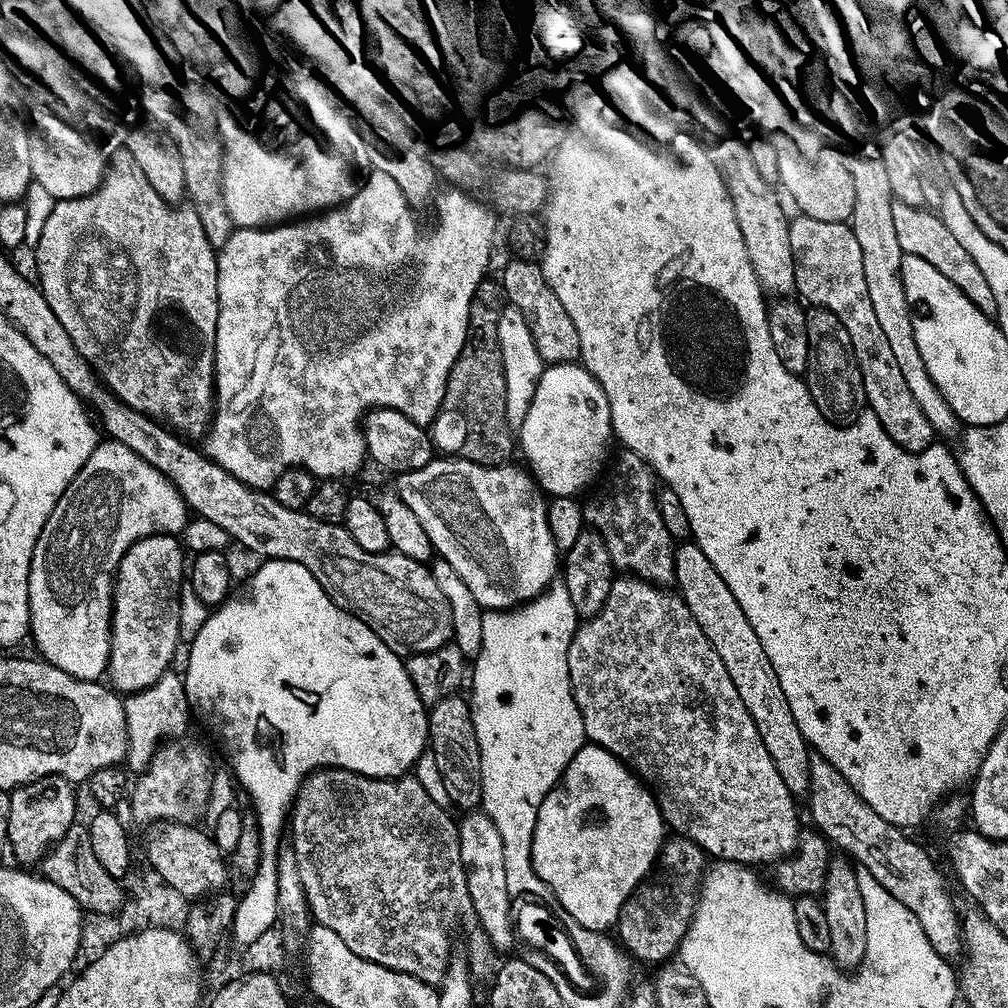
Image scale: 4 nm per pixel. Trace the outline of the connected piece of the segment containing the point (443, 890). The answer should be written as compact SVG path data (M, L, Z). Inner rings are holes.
M317 768L300 783L296 801L290 809L290 847L296 855L298 878L302 878L302 890L304 897L308 899L308 912L313 916L311 919L334 930L334 934L338 934L338 938L342 938L342 942L346 942L346 946L350 946L350 950L358 954L358 958L366 958L370 962L378 962L378 966L416 976L433 986L439 985L444 969L450 961L448 951L452 948L452 940L448 937L448 931L452 928L452 919L463 912L467 913L472 906L458 846L457 821L454 816L452 820L450 813L448 808L438 805L426 794L425 787L413 774L398 776L394 780L383 780L363 776L345 768Z

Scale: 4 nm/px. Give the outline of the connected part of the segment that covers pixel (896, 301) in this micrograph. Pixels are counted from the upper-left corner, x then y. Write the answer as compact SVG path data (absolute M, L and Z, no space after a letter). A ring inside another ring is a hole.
M864 140L859 144L852 160L850 158L847 163L856 195L850 227L858 241L858 246L862 249L866 290L874 307L874 314L877 315L878 326L881 327L886 342L889 343L890 350L898 361L902 378L905 379L906 386L910 386L910 394L914 394L914 400L921 407L922 414L926 414L926 422L930 422L933 433L937 437L952 435L955 437L961 427L960 420L954 414L954 410L950 410L950 402L942 398L942 390L934 386L934 378L930 378L930 370L926 370L926 362L922 362L922 354L919 353L918 344L914 339L912 305L906 298L906 288L902 283L901 264L905 255L895 235L893 212L895 198L890 188L884 154L883 147L880 148L872 140Z

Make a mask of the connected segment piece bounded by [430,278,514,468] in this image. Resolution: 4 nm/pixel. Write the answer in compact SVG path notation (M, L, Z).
M485 278L478 290L474 290L468 333L454 366L448 372L440 409L430 425L432 447L437 453L491 468L509 463L513 459L512 448L514 452L514 429L508 424L506 414L506 374L502 350L498 346L499 300L502 300L499 279Z

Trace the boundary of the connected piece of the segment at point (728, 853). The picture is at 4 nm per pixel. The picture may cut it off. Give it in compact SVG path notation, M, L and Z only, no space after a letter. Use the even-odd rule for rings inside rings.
M621 575L613 579L610 594L606 594L604 605L598 610L598 614L587 617L577 627L568 651L568 673L580 724L591 743L598 745L599 748L605 748L620 763L627 764L629 769L651 789L656 804L664 815L665 825L673 833L690 837L709 857L716 856L712 858L717 861L730 860L745 866L757 866L756 864L760 863L771 865L773 862L779 862L793 855L800 847L802 827L800 828L800 820L796 817L797 801L792 792L786 790L786 782L782 782L782 774L778 774L774 758L770 758L769 752L766 751L766 742L762 742L762 734L758 734L758 726L754 726L750 710L742 706L742 698L738 698L738 690L734 690L734 682L730 682L730 674L726 674L726 666L722 666L718 650L710 646L710 638L702 634L702 626L694 622L684 599L675 591L668 591L672 590L651 584L648 580L640 580L636 576Z

